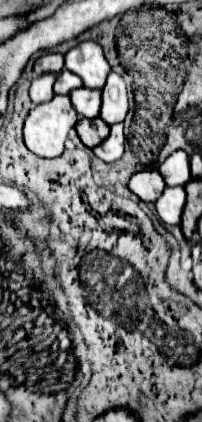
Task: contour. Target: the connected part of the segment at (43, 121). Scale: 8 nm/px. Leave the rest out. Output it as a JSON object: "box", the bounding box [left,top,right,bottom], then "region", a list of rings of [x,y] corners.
{"box":[25,95,77,157],"region":[[[55,95],[53,101],[37,105],[25,119],[27,149],[39,157],[59,157],[65,149],[67,133],[77,121],[77,111],[67,95]]]}

